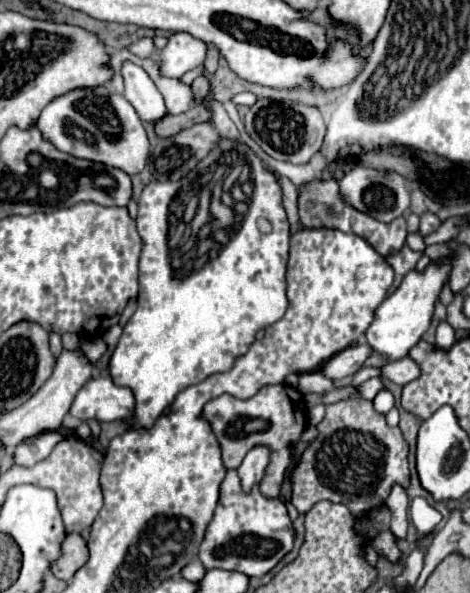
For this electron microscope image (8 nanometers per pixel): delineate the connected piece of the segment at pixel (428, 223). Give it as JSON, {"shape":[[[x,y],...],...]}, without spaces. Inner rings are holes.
{"shape":[[[425,212],[425,214],[421,216],[419,234],[421,234],[421,236],[429,236],[431,232],[435,232],[435,230],[439,228],[439,224],[441,224],[441,220],[439,220],[435,214],[431,214],[431,212]]]}

